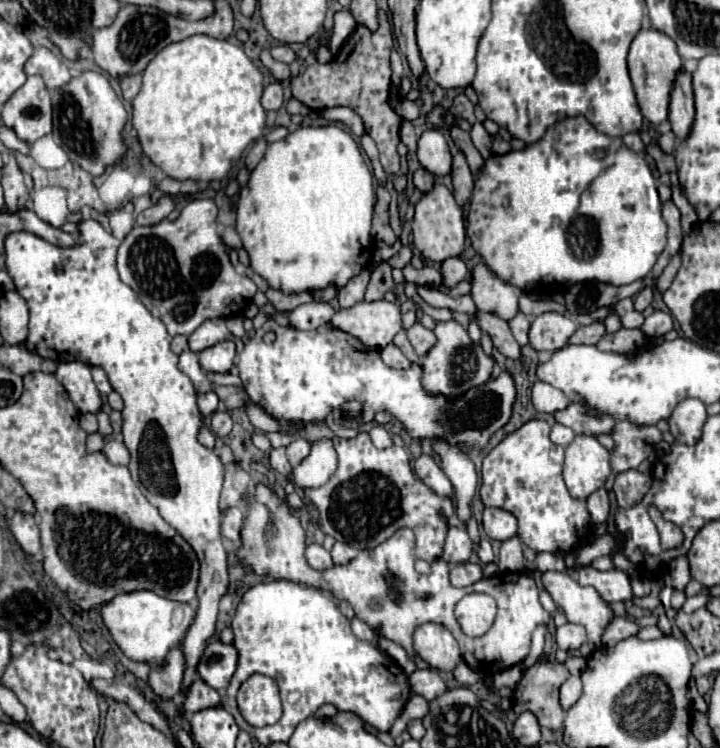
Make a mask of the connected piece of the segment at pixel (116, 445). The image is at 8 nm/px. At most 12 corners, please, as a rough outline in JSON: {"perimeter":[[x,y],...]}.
{"perimeter":[[106,442],[102,452],[112,464],[126,466],[130,452],[122,442]]}

